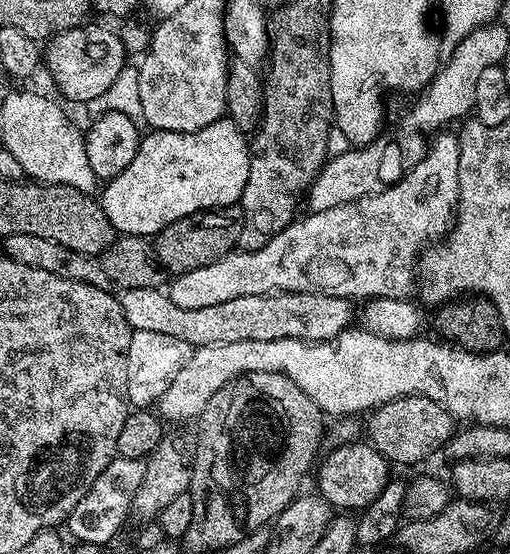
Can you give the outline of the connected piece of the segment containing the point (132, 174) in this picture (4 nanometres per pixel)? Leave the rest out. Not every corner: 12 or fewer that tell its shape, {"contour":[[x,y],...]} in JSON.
{"contour":[[229,117],[152,130],[106,180],[120,236],[233,207],[248,136]]}

